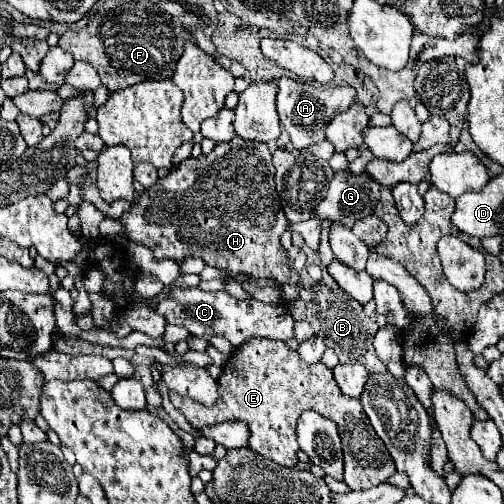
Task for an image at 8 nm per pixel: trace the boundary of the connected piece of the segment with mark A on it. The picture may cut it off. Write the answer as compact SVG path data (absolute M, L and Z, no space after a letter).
M283 76L277 86L277 112L281 118L281 126L289 132L291 142L297 150L303 150L309 144L323 140L323 130L327 122L331 122L331 118L335 118L339 112L347 110L355 102L355 90L351 86L317 86L287 76Z

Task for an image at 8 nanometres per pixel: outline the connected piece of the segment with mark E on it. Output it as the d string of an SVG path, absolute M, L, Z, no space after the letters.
M253 338L247 346L241 346L231 354L217 382L219 400L215 406L197 404L195 400L175 392L169 392L169 400L195 428L215 426L225 420L245 420L251 428L249 446L279 466L297 466L297 452L300 450L295 434L297 418L303 410L315 408L339 426L345 454L345 482L351 490L375 488L395 474L395 462L383 440L375 434L361 402L341 394L337 382L333 380L333 372L323 362L305 364L285 342Z

